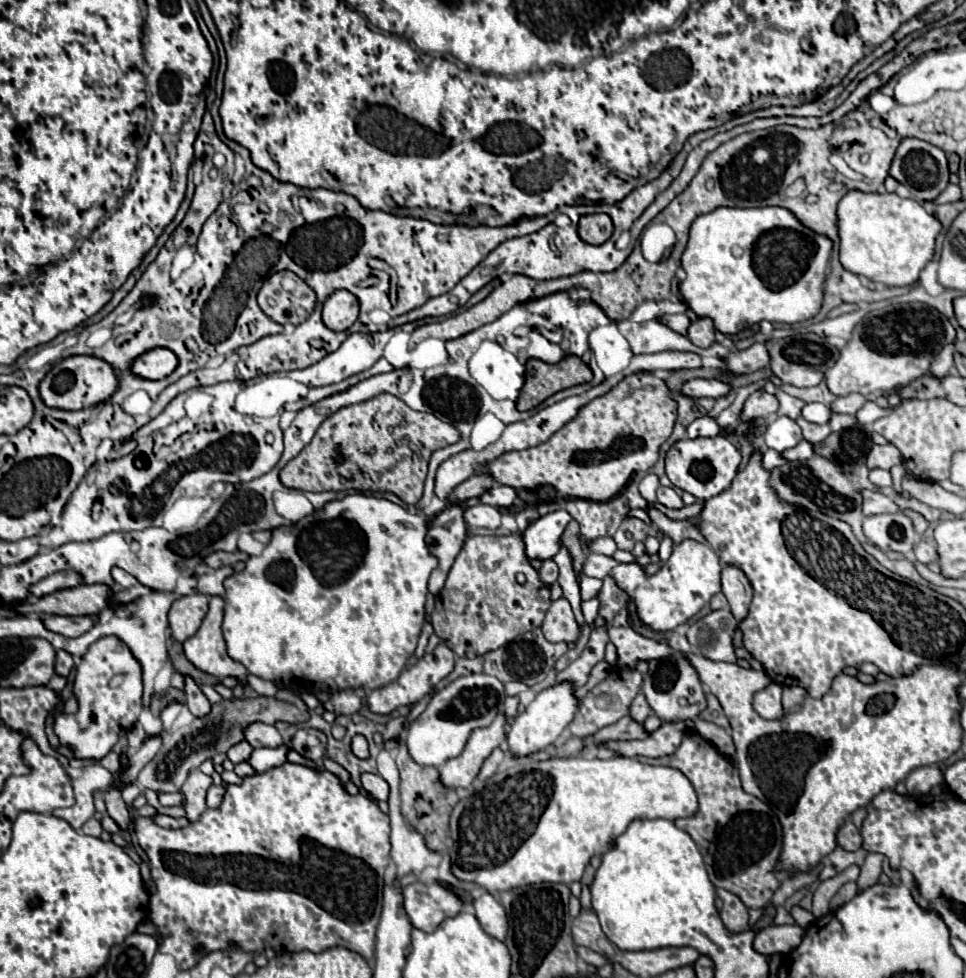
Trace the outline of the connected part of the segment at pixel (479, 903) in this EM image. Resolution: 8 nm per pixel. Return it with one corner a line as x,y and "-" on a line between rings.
482,893
482,897
478,897
474,901
474,909
476,909
476,919
480,921
482,929
492,935
494,939
504,941
506,933
508,933
508,917
504,907
500,905
500,901
492,895
492,893

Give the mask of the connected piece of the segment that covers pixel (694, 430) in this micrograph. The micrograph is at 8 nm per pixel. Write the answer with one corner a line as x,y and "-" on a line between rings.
698,417
694,423
688,427
688,439
698,439
698,437
718,437
720,427
712,417

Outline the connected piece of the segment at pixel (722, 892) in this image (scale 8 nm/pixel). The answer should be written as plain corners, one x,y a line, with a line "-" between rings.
718,889
718,897
722,899
720,917
726,929
732,933
746,931
748,929
748,907
734,893
728,893
726,889

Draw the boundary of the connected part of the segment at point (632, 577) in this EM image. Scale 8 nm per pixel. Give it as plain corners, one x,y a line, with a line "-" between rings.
686,539
680,545
674,545
670,559
654,575
648,575
638,563
620,563
614,557
600,553
588,553
584,569
588,569
588,575
596,579
614,577
616,585
634,599
638,619
652,631
664,633
690,621
704,605
710,603
710,597
720,591
722,565
708,545

